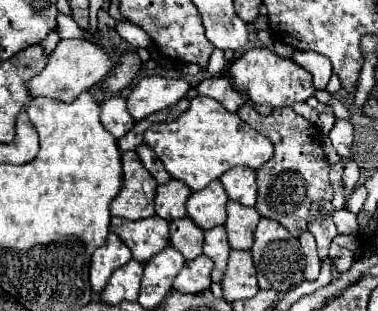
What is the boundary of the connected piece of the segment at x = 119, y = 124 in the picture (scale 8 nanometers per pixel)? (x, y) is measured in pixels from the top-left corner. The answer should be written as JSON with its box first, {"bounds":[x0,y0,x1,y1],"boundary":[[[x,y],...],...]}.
{"bounds":[100,97,134,139],"boundary":[[[110,97],[110,99],[106,99],[102,103],[102,117],[100,117],[100,121],[116,139],[124,137],[134,127],[134,119],[128,113],[124,97]]]}

